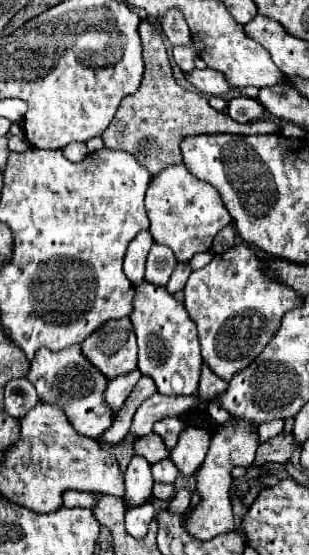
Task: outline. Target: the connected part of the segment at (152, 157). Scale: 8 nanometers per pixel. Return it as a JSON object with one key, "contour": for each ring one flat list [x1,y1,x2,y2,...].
{"contour":[[146,20,140,22,140,40,144,48,144,76,140,88,126,96,120,102,120,108,108,126,104,138,106,148,110,150,126,150,136,156,138,162,142,162,144,168,152,176,162,172,168,166,182,164,182,150,180,144,186,136,198,136,198,134,274,134,278,132,278,124,272,120,256,120,248,124,240,124,232,120,228,114,214,110,208,106,208,98,198,92,188,92,180,88,172,76,170,60,164,48,162,34]]}

